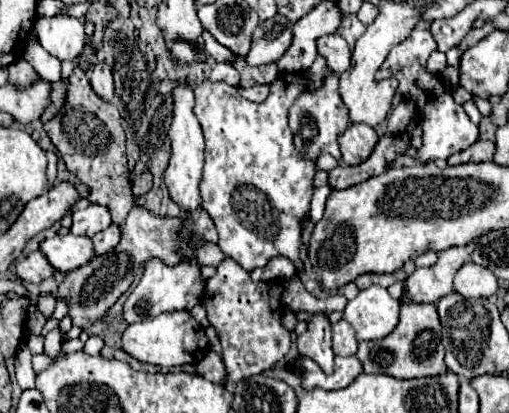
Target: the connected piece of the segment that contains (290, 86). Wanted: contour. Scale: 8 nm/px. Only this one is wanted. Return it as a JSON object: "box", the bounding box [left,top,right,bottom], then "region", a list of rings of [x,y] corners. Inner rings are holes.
{"box":[194,74,316,270],"region":[[[282,74],[278,82],[270,86],[270,96],[256,104],[240,96],[240,92],[226,82],[210,82],[204,80],[196,86],[196,104],[194,114],[204,130],[206,140],[206,164],[200,182],[202,208],[210,214],[218,230],[218,246],[226,258],[232,258],[244,270],[262,268],[274,256],[284,256],[298,270],[302,270],[300,260],[300,244],[302,244],[302,220],[308,218],[310,198],[314,192],[314,174],[316,162],[310,158],[302,158],[294,146],[292,132],[288,126],[288,110],[296,96],[302,92],[304,74]]]}

